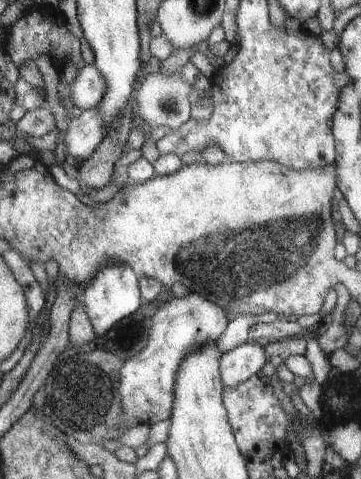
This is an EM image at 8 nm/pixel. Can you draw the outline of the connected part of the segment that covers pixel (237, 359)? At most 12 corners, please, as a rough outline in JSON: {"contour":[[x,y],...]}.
{"contour":[[264,341],[222,354],[222,383],[235,388],[267,362]]}

